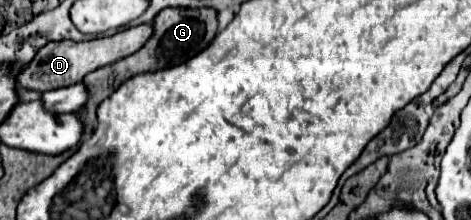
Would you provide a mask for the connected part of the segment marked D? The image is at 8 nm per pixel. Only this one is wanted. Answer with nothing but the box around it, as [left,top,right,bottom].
[17,24,153,92]

